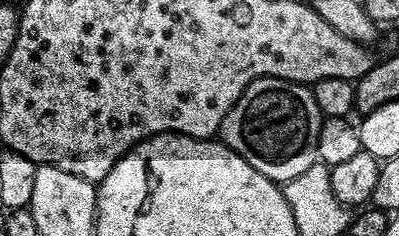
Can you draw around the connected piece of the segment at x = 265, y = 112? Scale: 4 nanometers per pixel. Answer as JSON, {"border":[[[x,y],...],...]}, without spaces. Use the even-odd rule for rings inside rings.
{"border":[[[256,79],[240,94],[230,113],[226,113],[218,135],[231,151],[254,165],[258,173],[283,185],[298,177],[298,173],[306,173],[310,165],[318,162],[316,146],[321,122],[322,116],[312,96],[311,86],[295,83],[292,79]]]}

